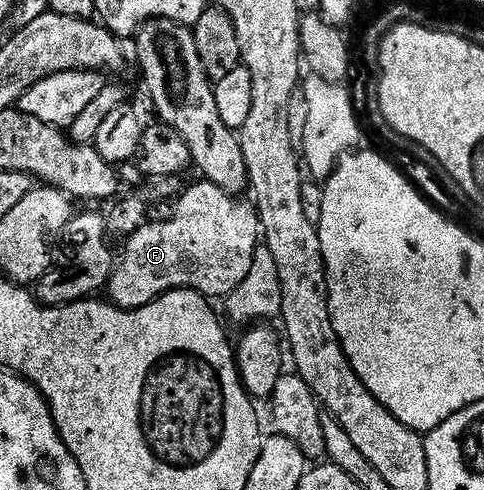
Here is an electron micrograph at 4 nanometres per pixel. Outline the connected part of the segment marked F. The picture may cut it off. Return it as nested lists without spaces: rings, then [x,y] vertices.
[[[198,179],[195,185],[187,184],[183,188],[180,196],[175,204],[175,214],[172,219],[167,222],[152,222],[142,225],[140,231],[136,231],[131,237],[125,238],[124,245],[126,250],[120,253],[117,258],[114,270],[110,276],[110,282],[106,284],[104,293],[111,305],[119,305],[122,309],[139,309],[148,303],[152,303],[157,297],[163,297],[165,293],[171,293],[173,289],[193,289],[196,293],[201,293],[207,299],[225,299],[232,291],[236,291],[236,287],[240,287],[240,283],[244,283],[244,279],[248,276],[248,271],[252,271],[252,259],[256,255],[260,244],[260,226],[258,224],[258,210],[249,200],[239,199],[235,194],[226,193],[223,189],[205,179]]]

